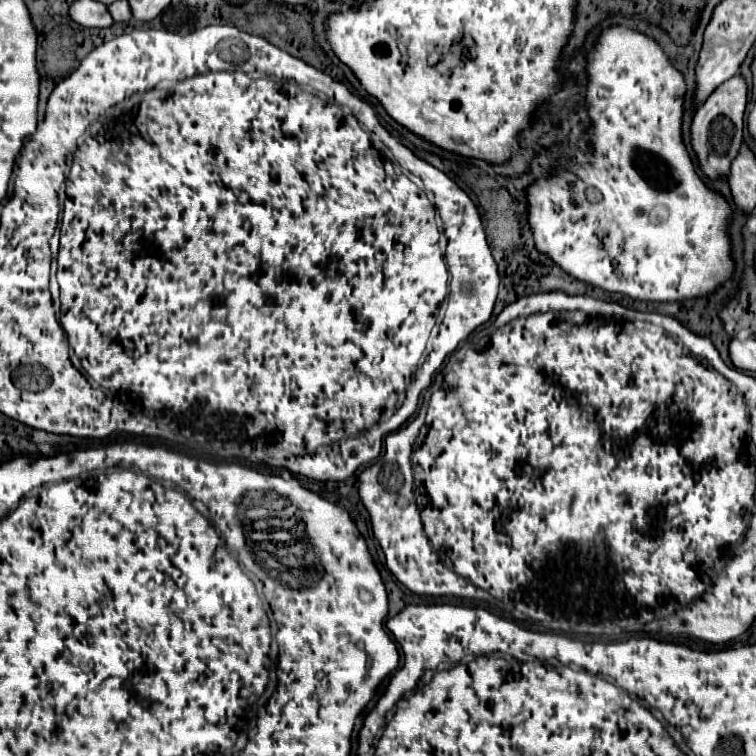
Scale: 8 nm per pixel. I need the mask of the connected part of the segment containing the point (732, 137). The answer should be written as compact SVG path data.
M735 74L733 78L725 80L725 84L717 86L717 90L711 92L711 96L701 104L701 108L697 110L693 118L691 144L699 158L703 172L713 180L729 174L729 164L741 148L745 106L747 106L747 82L743 76Z

